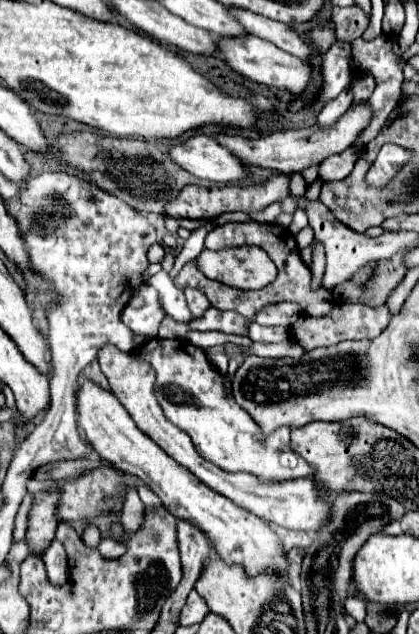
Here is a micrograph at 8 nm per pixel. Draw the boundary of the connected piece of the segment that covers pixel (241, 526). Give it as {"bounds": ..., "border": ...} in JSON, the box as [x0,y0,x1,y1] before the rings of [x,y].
{"bounds":[75,379,287,575],"border":[[[85,379],[79,385],[75,397],[79,427],[83,429],[85,439],[93,445],[99,457],[111,461],[117,469],[137,475],[141,481],[145,481],[145,485],[159,495],[169,513],[173,513],[177,519],[191,521],[203,533],[207,533],[207,537],[215,543],[217,553],[227,563],[241,563],[247,575],[257,575],[265,571],[287,575],[283,545],[279,537],[269,529],[267,521],[255,517],[227,497],[215,493],[213,489],[203,485],[191,471],[187,471],[173,457],[169,457],[143,431],[139,431],[127,409],[109,389],[103,389],[97,383]]]}

